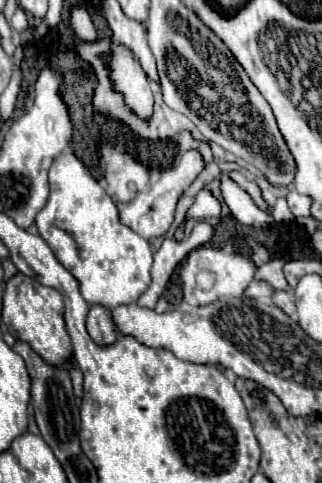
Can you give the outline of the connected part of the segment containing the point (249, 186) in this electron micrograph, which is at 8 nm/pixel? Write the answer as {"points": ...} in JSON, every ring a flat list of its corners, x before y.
{"points":[[229,172,231,174,231,178,239,184,239,186,243,186,251,196,253,196,253,200,257,202,257,206,259,208,263,208,263,210,267,210,267,204,265,204,265,200,261,198,261,192,259,192,259,188,249,180,249,178,245,178,243,174,239,174,239,172]]}

